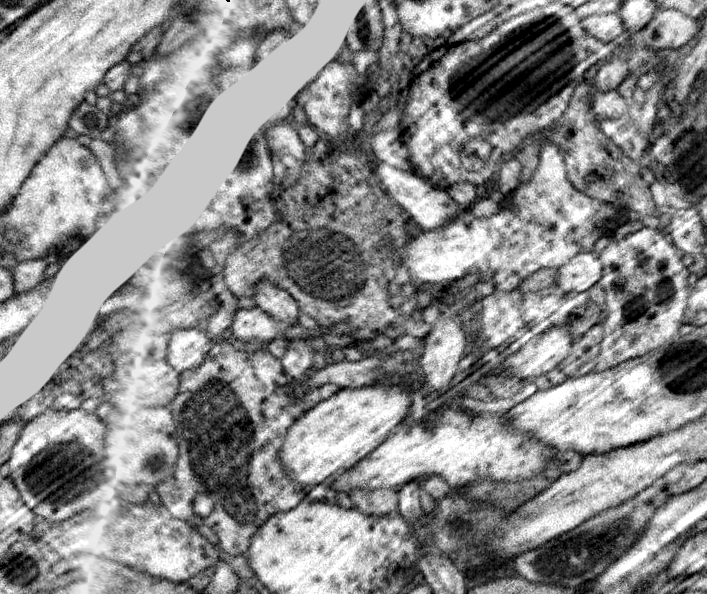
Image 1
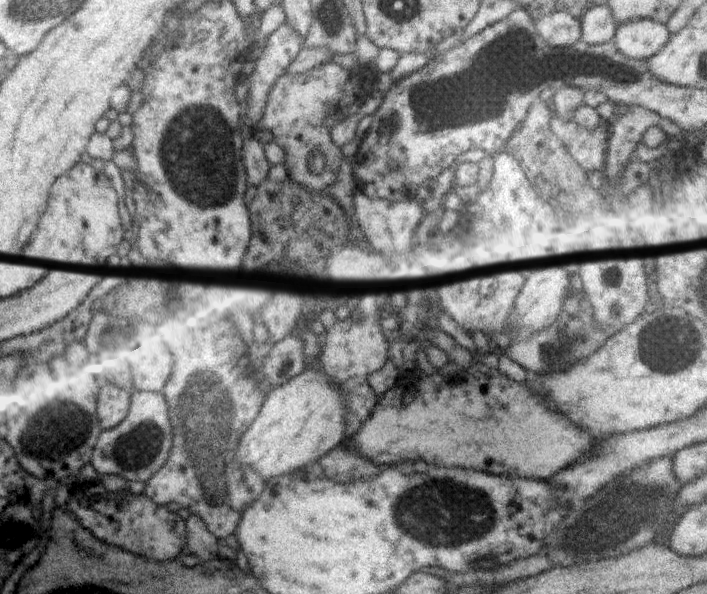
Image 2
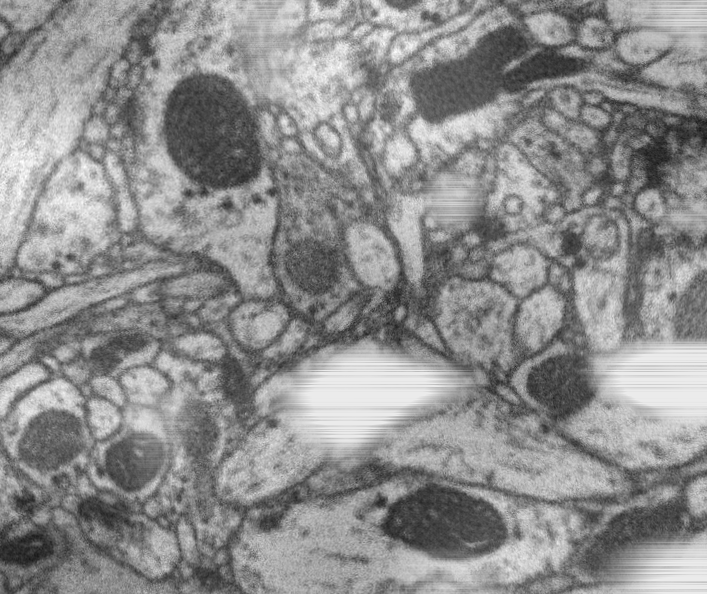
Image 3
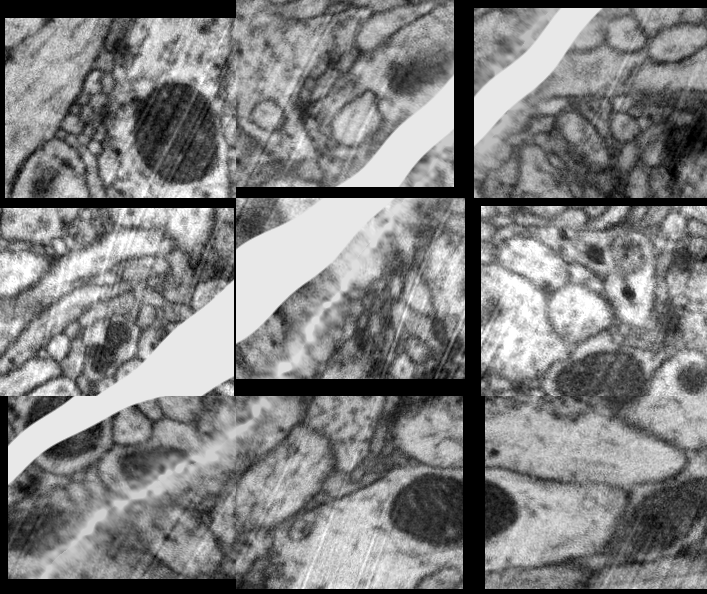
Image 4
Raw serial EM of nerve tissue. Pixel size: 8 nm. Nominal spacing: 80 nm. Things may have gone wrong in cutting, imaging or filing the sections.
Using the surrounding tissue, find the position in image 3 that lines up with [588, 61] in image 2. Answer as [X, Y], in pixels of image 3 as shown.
[587, 62]

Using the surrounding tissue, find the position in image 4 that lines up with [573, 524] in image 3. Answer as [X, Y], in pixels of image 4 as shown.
[598, 507]

